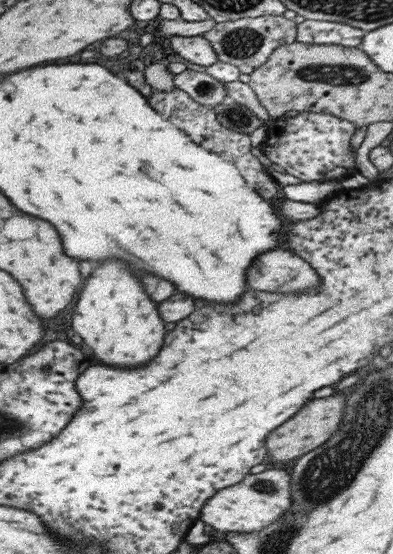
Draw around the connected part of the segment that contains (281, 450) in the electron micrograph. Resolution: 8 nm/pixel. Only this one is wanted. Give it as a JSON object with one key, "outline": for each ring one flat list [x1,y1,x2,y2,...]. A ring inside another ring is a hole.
{"outline":[[342,394,308,402,308,406,304,406,304,410,300,410,300,414,296,414,296,418,290,418,288,422,284,422,284,426,280,426,280,430,276,430,276,434,272,434,272,438,268,438,268,450,272,450,272,458,268,458,268,461,284,464,288,460,294,460,306,452,318,448,320,444,324,444,338,430,342,410,344,410]]}

